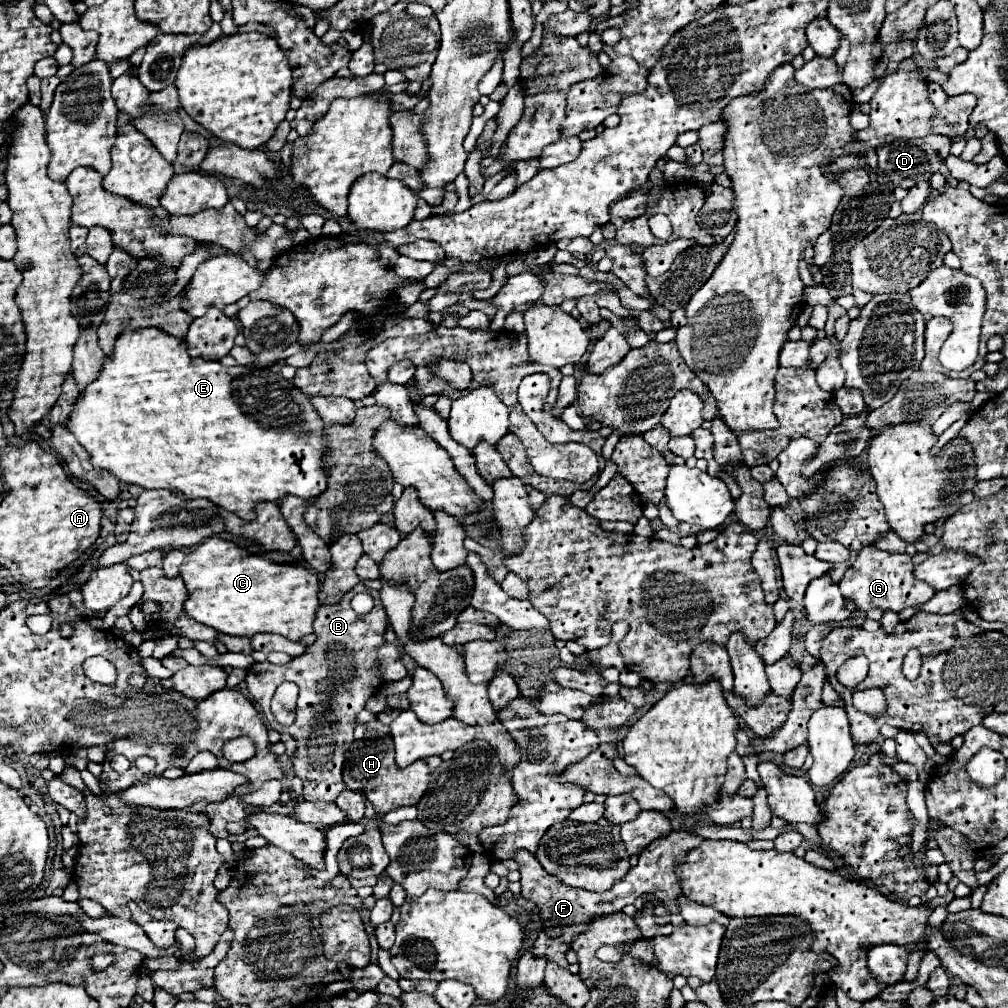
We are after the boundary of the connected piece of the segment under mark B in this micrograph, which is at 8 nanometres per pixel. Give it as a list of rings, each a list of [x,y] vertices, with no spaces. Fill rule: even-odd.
[[[358,583],[354,589],[344,593],[340,603],[320,605],[320,611],[316,613],[316,621],[314,621],[314,635],[318,639],[314,645],[306,649],[306,653],[302,653],[300,657],[294,657],[286,665],[274,665],[270,661],[254,663],[246,673],[248,693],[262,709],[270,727],[276,729],[278,733],[288,731],[288,735],[296,739],[298,747],[306,747],[312,743],[328,743],[328,739],[332,739],[332,727],[336,727],[336,739],[332,739],[334,745],[354,741],[352,729],[356,725],[358,711],[362,711],[366,701],[372,695],[380,693],[384,687],[378,649],[386,645],[386,639],[384,639],[386,627],[388,627],[388,619],[384,615],[384,607],[380,603],[378,591],[368,589],[362,583]],[[362,591],[374,597],[374,607],[366,615],[358,615],[350,607],[350,599]],[[284,681],[294,681],[300,687],[298,715],[292,727],[278,725],[270,711],[270,699],[276,687]]]

